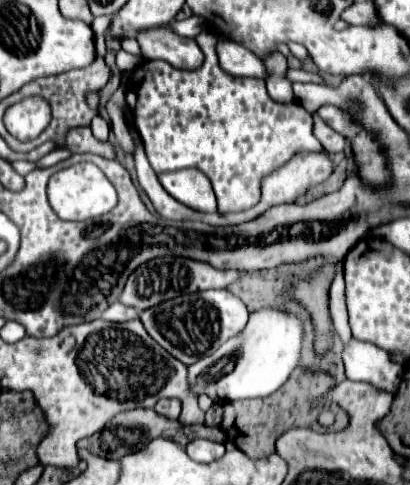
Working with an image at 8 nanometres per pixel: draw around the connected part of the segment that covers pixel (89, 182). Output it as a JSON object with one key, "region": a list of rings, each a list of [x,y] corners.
{"region":[[[78,163],[78,165],[72,165],[72,167],[52,175],[52,179],[48,183],[48,199],[60,219],[86,221],[86,219],[108,213],[116,205],[116,191],[96,165]]]}

